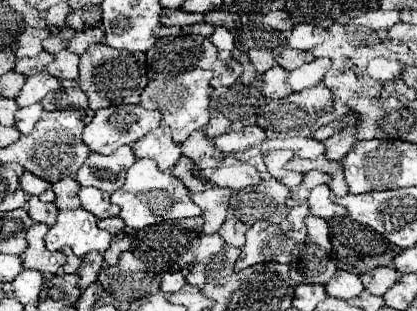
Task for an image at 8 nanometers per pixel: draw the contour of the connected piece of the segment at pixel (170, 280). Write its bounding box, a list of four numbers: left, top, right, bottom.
[160,271,186,293]

